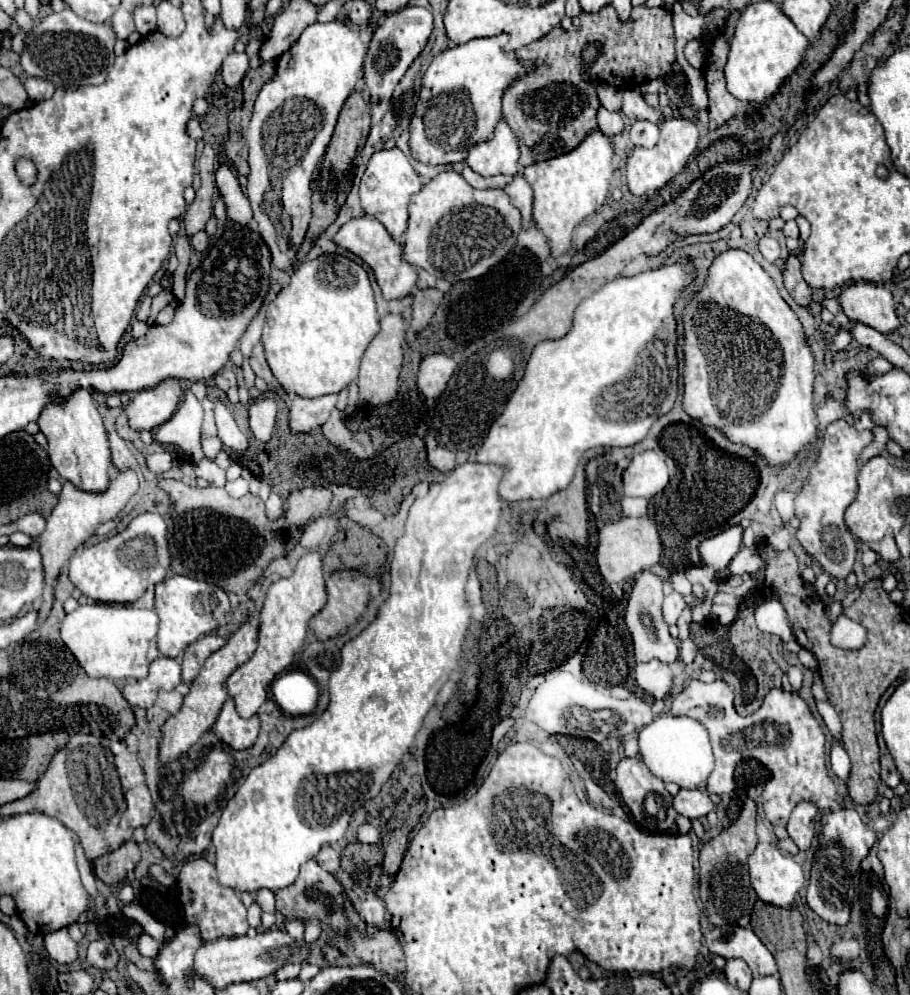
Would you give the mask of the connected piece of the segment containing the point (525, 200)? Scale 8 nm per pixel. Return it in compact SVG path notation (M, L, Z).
M518 173L512 181L512 185L506 185L504 191L508 193L512 205L520 209L522 225L532 227L534 219L532 219L532 187L530 187L530 183Z

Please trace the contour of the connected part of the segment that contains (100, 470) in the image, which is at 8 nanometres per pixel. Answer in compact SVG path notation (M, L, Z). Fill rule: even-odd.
M86 389L74 391L64 403L52 403L44 407L38 419L40 431L48 439L48 457L52 467L62 479L70 481L76 489L88 493L102 493L108 489L108 469L110 469L110 445L102 425L102 417Z

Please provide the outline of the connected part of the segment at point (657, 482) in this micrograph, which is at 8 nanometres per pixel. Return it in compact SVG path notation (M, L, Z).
M644 451L632 457L622 477L624 477L624 493L628 497L652 499L668 485L670 475L666 463L654 451Z

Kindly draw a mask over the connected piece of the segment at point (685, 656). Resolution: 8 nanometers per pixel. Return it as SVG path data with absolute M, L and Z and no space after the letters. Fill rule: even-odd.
M686 639L686 641L680 643L680 657L682 657L682 661L684 661L686 665L694 661L696 653L698 653L698 649L696 649L696 645L694 645L690 639Z

